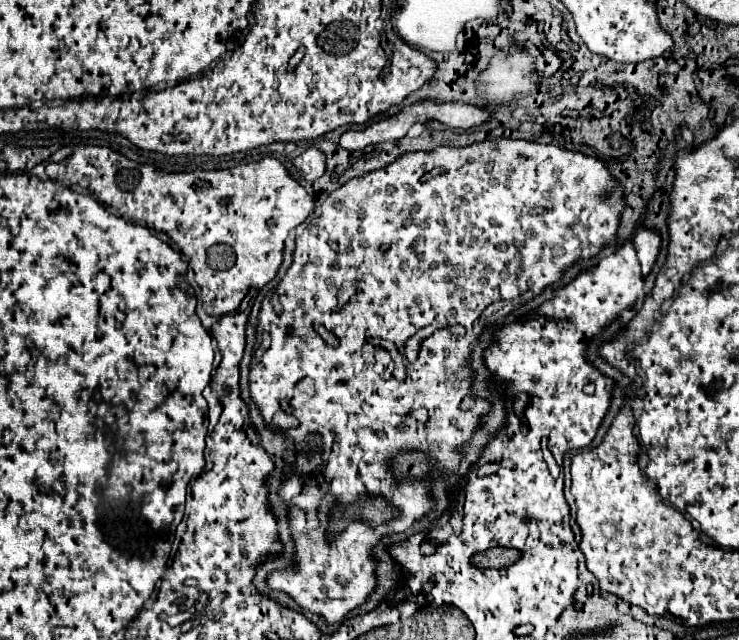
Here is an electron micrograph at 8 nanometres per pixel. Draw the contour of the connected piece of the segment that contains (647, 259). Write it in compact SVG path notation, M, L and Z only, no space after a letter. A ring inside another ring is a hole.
M641 229L635 235L633 243L635 243L635 249L637 249L637 259L639 259L639 265L641 265L641 273L643 273L643 277L647 277L649 271L653 269L653 265L655 265L659 249L661 249L661 235L653 229Z

